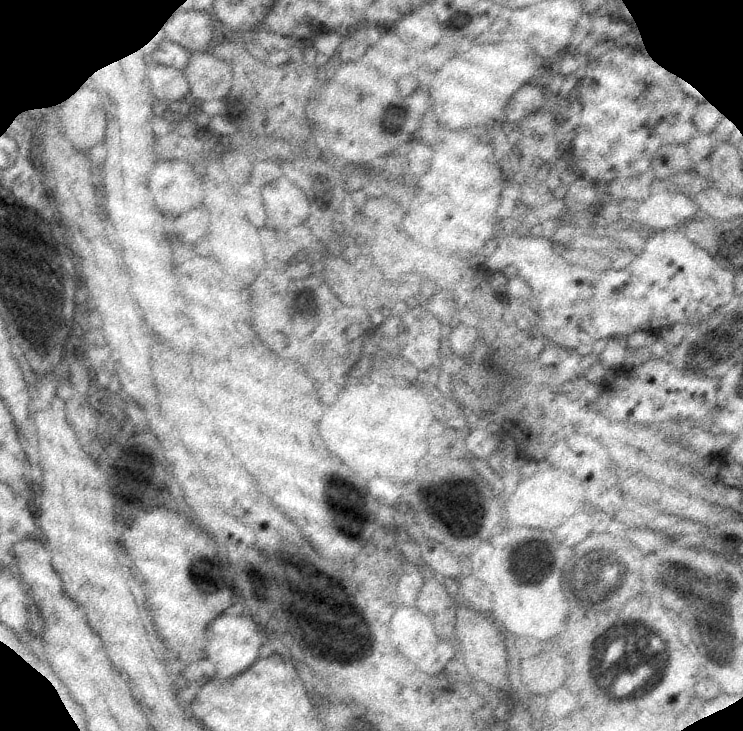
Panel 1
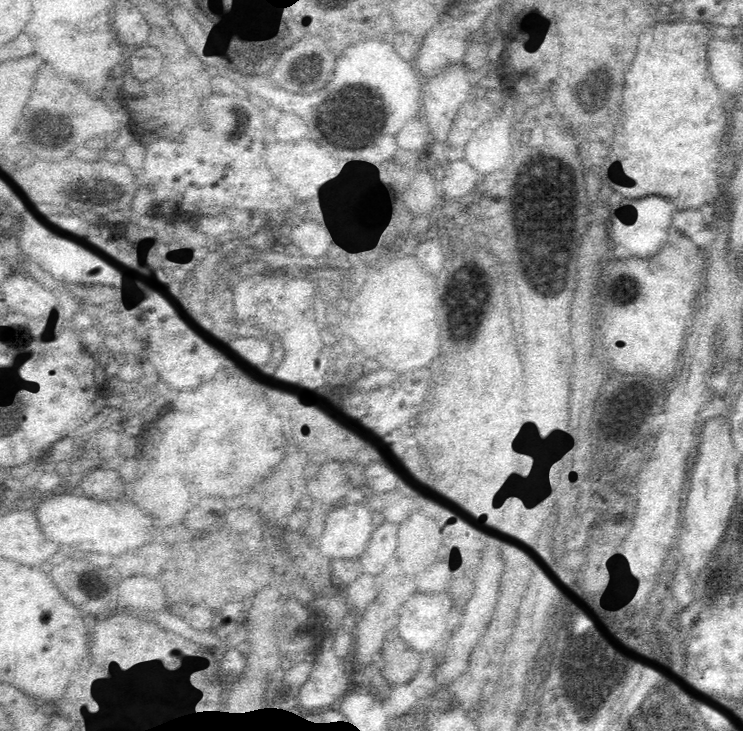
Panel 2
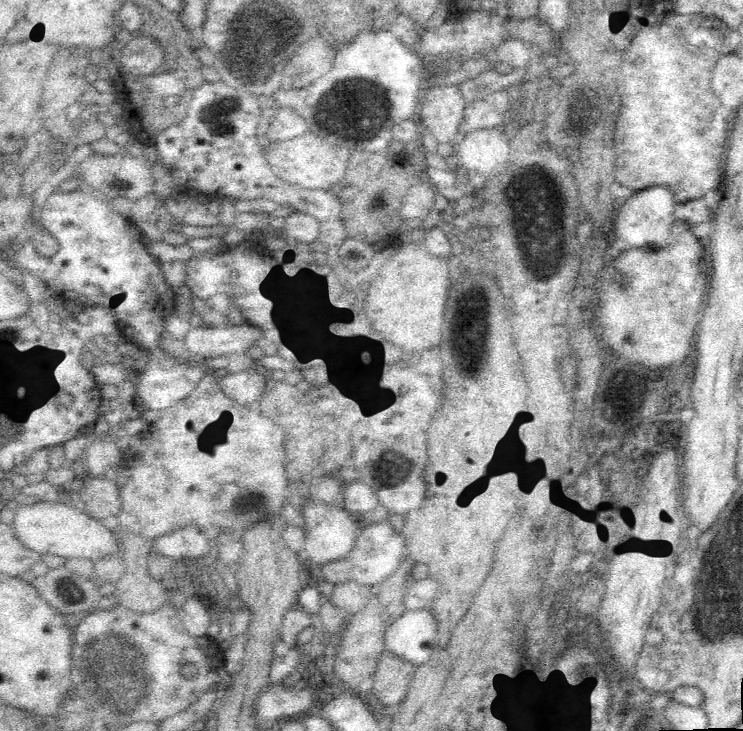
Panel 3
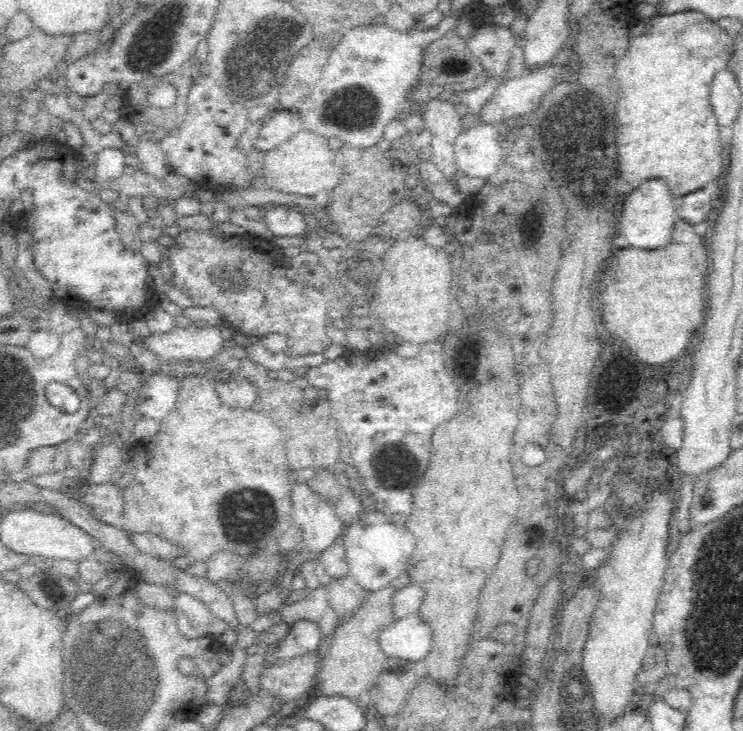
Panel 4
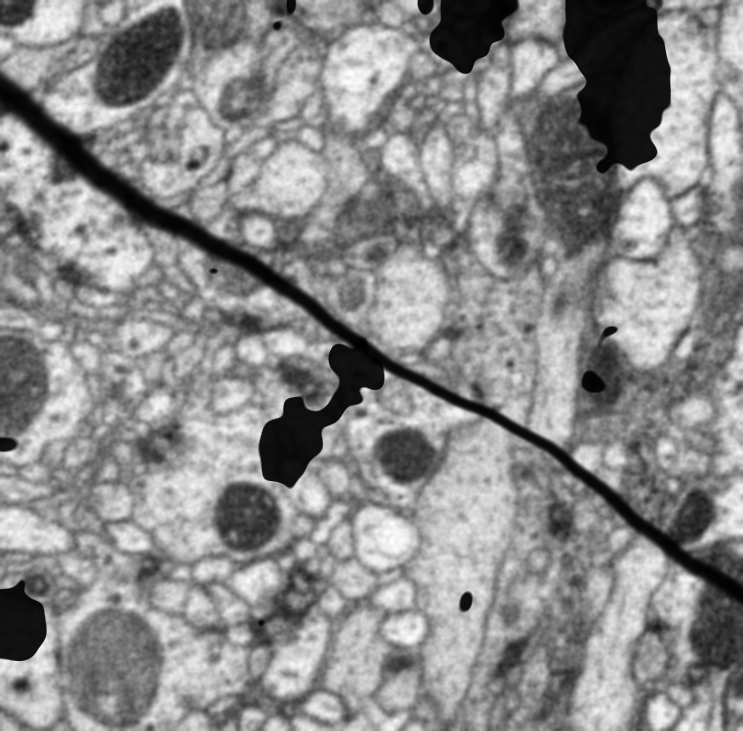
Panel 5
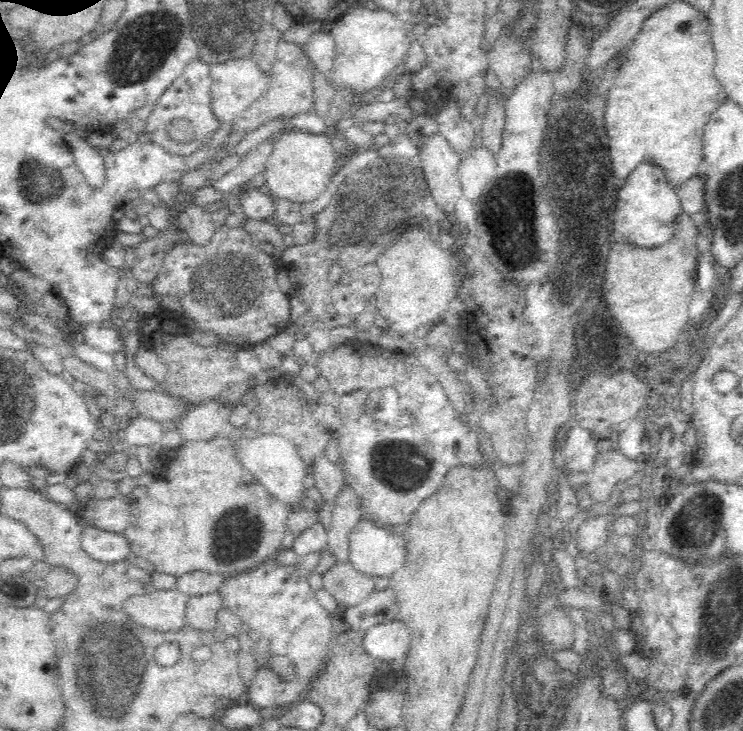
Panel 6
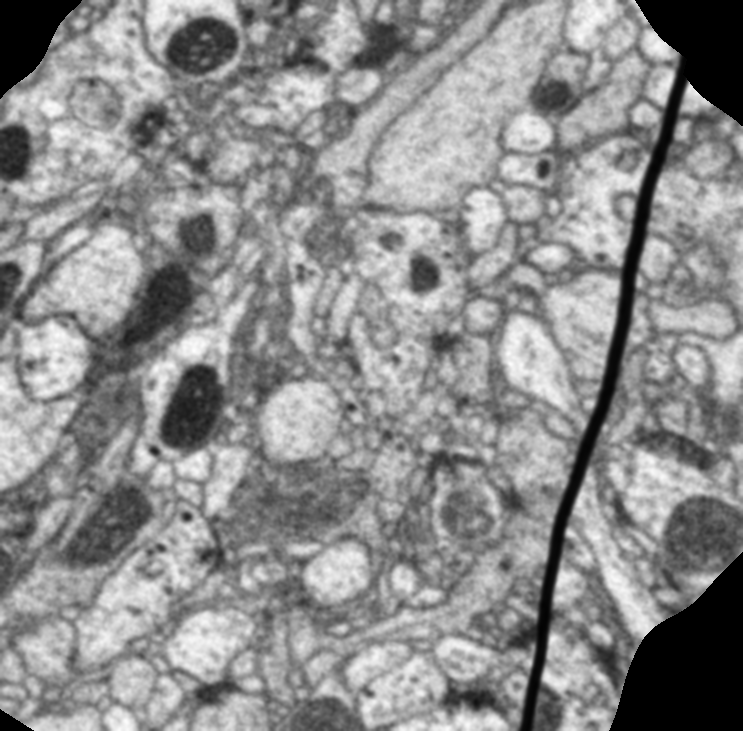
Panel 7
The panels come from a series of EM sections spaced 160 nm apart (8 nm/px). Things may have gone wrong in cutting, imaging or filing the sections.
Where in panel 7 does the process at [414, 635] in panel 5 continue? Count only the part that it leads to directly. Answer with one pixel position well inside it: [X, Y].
[528, 132]

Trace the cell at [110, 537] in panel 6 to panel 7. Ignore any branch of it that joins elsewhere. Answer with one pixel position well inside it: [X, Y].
[689, 361]

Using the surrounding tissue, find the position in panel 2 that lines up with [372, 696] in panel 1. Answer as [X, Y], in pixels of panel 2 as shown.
[565, 104]

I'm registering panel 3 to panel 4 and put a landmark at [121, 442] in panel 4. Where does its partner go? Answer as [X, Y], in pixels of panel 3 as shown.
[121, 442]

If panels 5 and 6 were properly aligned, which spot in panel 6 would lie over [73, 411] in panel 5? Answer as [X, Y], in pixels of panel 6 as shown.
[66, 422]

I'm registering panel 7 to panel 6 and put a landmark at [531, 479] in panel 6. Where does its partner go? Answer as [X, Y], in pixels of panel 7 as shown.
[307, 186]

